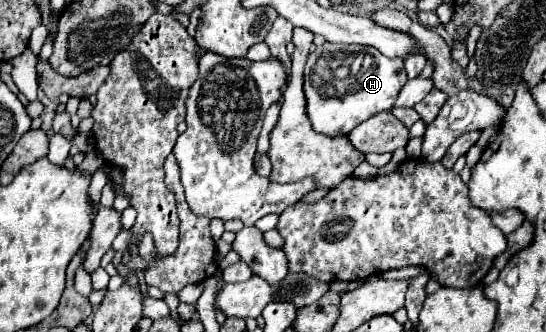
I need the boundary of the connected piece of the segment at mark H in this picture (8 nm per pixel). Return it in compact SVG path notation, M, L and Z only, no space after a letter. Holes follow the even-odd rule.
M324 43L322 47L314 47L308 55L304 69L304 95L306 95L306 113L316 129L322 135L336 137L348 135L358 123L368 117L390 111L396 103L396 95L408 81L404 61L388 59L374 47L362 45L334 45ZM340 65L348 67L348 73ZM340 75L348 75L340 79Z

